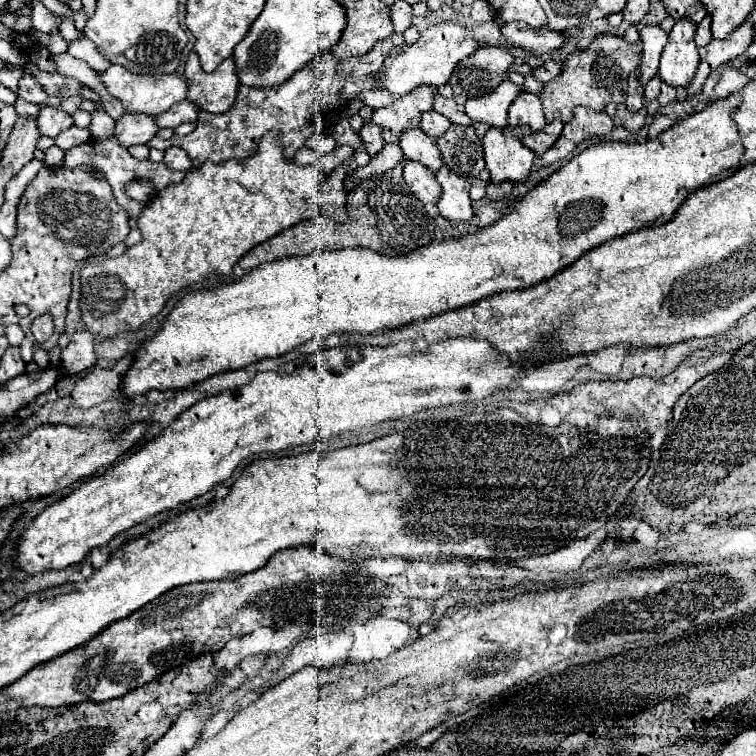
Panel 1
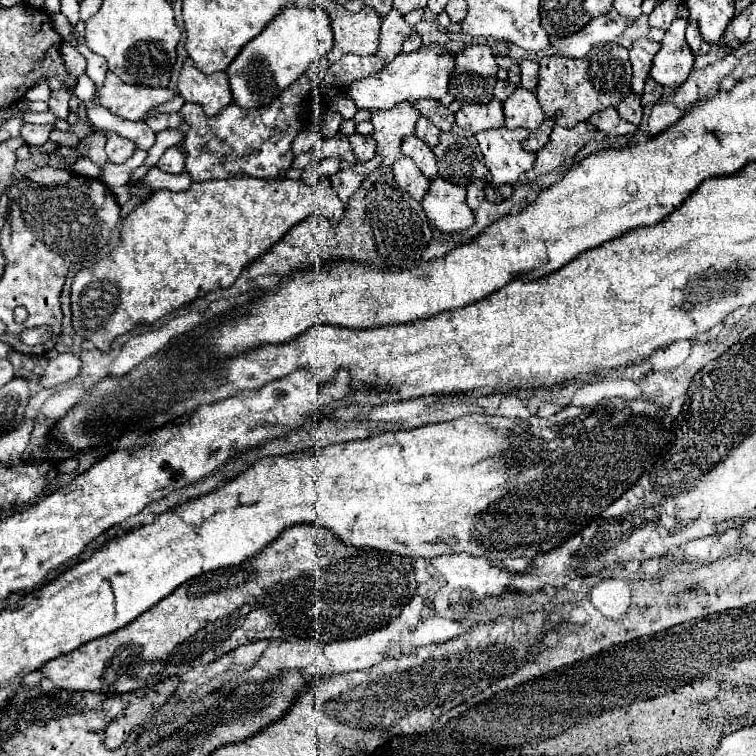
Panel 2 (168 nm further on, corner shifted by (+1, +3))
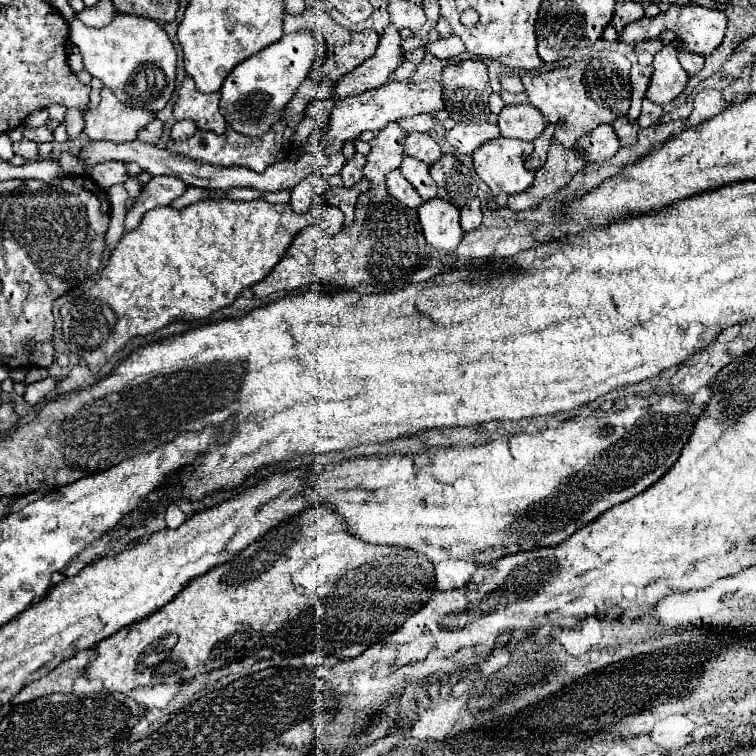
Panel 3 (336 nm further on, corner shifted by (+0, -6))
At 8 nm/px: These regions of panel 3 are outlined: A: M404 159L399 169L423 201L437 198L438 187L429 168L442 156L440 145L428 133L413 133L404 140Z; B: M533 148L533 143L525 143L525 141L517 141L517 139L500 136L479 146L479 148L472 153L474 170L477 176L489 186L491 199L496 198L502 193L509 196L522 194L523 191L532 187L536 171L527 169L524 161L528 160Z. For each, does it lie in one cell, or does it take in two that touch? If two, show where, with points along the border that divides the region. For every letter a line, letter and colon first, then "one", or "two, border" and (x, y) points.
A: two, border (405, 156), (417, 158), (429, 166)
B: one

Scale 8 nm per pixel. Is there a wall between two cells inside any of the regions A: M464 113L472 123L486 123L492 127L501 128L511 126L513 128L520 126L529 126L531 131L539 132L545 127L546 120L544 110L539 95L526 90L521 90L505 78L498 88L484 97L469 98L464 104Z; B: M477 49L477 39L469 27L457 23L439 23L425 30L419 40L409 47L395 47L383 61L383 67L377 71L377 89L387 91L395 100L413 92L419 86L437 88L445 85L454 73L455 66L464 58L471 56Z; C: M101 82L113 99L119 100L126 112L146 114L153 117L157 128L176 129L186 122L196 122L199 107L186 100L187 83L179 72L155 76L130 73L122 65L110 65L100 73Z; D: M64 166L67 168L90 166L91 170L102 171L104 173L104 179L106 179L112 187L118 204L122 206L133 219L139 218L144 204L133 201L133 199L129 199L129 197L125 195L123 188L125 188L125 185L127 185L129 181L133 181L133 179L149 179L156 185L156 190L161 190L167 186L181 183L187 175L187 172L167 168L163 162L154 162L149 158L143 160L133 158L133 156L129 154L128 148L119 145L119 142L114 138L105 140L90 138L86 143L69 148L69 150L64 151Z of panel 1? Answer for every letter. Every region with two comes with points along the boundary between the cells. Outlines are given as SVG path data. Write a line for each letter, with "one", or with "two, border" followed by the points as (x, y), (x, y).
A: two, border (521, 90), (508, 107), (508, 125)
B: one
C: two, border (185, 100), (176, 102), (153, 117)
D: one

